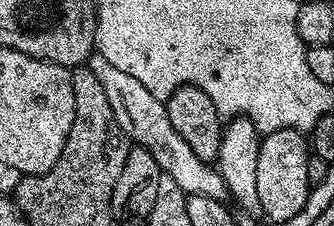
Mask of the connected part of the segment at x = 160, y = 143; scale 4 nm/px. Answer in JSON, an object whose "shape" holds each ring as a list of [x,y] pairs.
{"shape":[[[92,54],[89,66],[93,77],[101,81],[101,89],[105,89],[105,97],[109,97],[109,109],[113,109],[113,117],[117,117],[117,125],[126,133],[128,140],[136,147],[144,147],[149,153],[153,153],[153,161],[163,170],[166,178],[177,181],[187,196],[200,195],[201,197],[213,197],[214,199],[226,200],[228,198],[227,185],[218,170],[212,164],[201,161],[193,149],[185,141],[181,141],[181,133],[173,129],[169,122],[169,113],[164,100],[158,99],[137,77],[129,77],[129,73],[117,69],[105,61],[101,54]]]}

